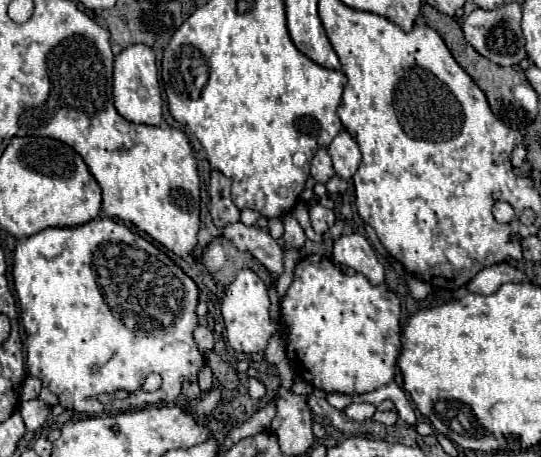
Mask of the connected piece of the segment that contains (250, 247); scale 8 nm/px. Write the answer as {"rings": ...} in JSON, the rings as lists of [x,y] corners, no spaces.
{"rings":[[[237,222],[237,224],[225,226],[223,234],[225,232],[227,232],[227,238],[239,250],[253,254],[253,258],[257,258],[273,276],[283,274],[283,248],[279,246],[277,240],[271,238],[267,230],[245,226],[243,222]]]}

